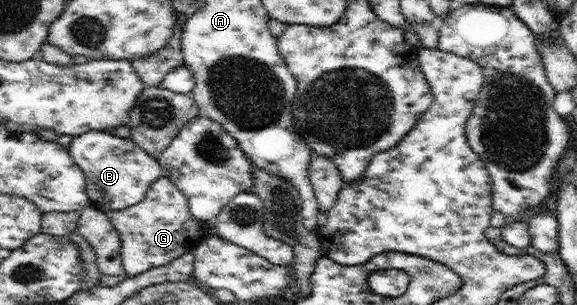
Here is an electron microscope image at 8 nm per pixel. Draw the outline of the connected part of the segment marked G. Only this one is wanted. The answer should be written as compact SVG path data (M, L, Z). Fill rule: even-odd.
M165 175L154 181L141 202L123 208L123 210L108 210L105 213L119 236L123 271L129 276L139 275L147 270L165 266L175 258L183 257L187 252L193 253L204 239L202 229L205 222L196 219L190 213L187 197Z

